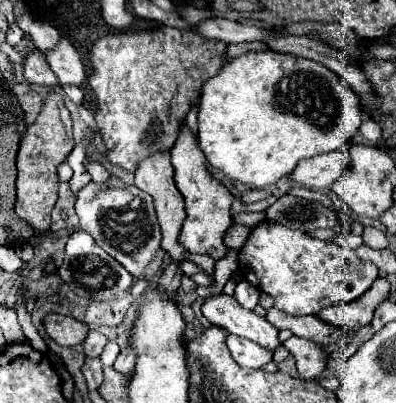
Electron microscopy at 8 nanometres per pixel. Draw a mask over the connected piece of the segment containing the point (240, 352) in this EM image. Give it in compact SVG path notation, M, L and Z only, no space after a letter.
M227 334L225 344L227 344L233 360L245 368L261 368L267 362L271 362L271 358L273 358L273 354L269 350L259 348L251 340L243 340L243 338L233 336L233 334Z

